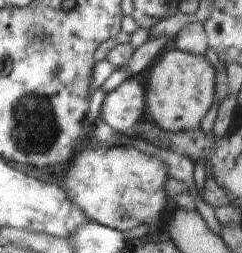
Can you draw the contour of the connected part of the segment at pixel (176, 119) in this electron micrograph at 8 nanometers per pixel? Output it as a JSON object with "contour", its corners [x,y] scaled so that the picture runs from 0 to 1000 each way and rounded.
{"contour":[[[740,202],[674,209],[620,273],[603,328],[603,419],[636,486],[694,526],[810,518],[884,403],[893,285],[876,249],[835,217]]]}

